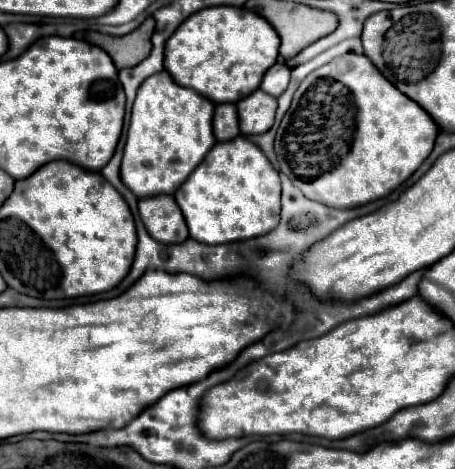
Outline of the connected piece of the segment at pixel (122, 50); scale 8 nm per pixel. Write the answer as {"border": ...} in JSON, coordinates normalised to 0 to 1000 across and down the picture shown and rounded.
{"border":[[[323,36],[292,70],[284,70],[275,79],[226,75],[226,70],[204,64],[171,68],[163,79],[178,85],[189,83],[213,100],[226,100],[226,109],[235,109],[235,117],[244,117],[253,143],[266,151],[266,147],[297,143],[332,113],[336,62],[341,62],[341,41]]]}

